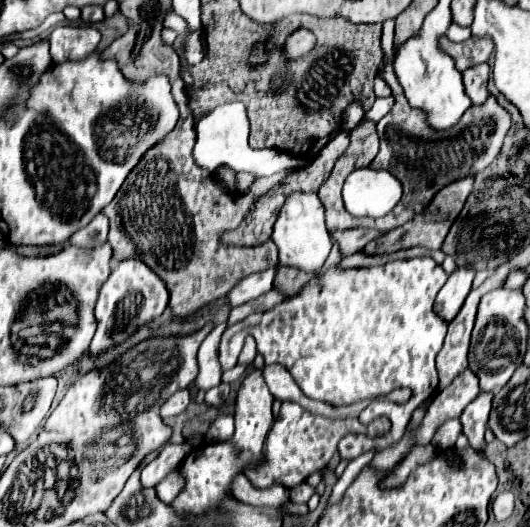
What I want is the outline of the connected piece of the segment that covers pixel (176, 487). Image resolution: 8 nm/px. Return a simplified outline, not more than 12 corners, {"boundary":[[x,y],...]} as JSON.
{"boundary":[[174,469],[156,485],[158,499],[172,503],[184,479]]}

